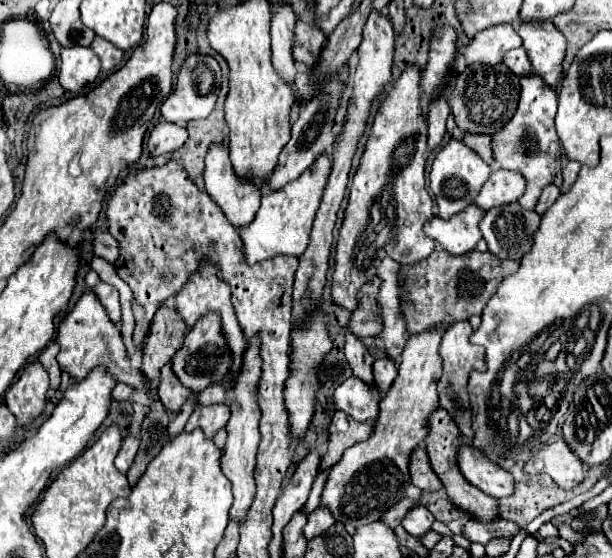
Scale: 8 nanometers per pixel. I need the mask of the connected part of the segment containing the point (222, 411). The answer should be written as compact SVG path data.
M196 404L192 416L186 422L186 430L190 432L200 426L206 432L206 436L212 438L216 430L226 426L226 422L228 422L228 404L210 404L210 406Z

